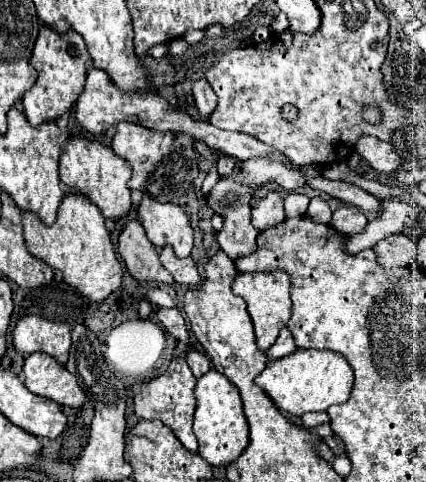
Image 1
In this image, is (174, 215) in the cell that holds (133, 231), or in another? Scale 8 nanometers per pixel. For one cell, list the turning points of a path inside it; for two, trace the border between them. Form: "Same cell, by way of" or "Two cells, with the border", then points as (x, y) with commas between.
Two cells, with the border (138, 219), (141, 221), (141, 224), (145, 229), (149, 242), (158, 247), (159, 250)

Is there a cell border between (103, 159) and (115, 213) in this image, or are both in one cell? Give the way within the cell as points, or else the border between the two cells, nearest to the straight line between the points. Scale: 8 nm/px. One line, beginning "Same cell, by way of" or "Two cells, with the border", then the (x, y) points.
Same cell, by way of (103, 184)

